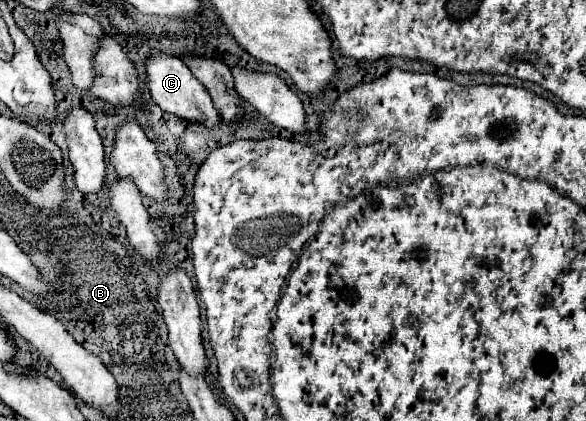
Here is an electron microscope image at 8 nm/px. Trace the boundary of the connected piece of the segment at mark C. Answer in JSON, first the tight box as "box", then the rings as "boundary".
{"box":[144,50,220,128],"boundary":[[[150,50],[146,62],[144,62],[144,68],[146,68],[146,76],[144,76],[144,82],[146,82],[146,88],[150,90],[150,96],[152,100],[164,110],[164,112],[172,112],[184,120],[196,120],[196,122],[202,122],[208,126],[208,128],[214,128],[218,122],[220,122],[220,114],[218,110],[212,106],[212,98],[210,94],[206,92],[206,88],[194,78],[194,74],[186,68],[186,64],[176,58],[176,56],[170,56],[162,50]]]}

